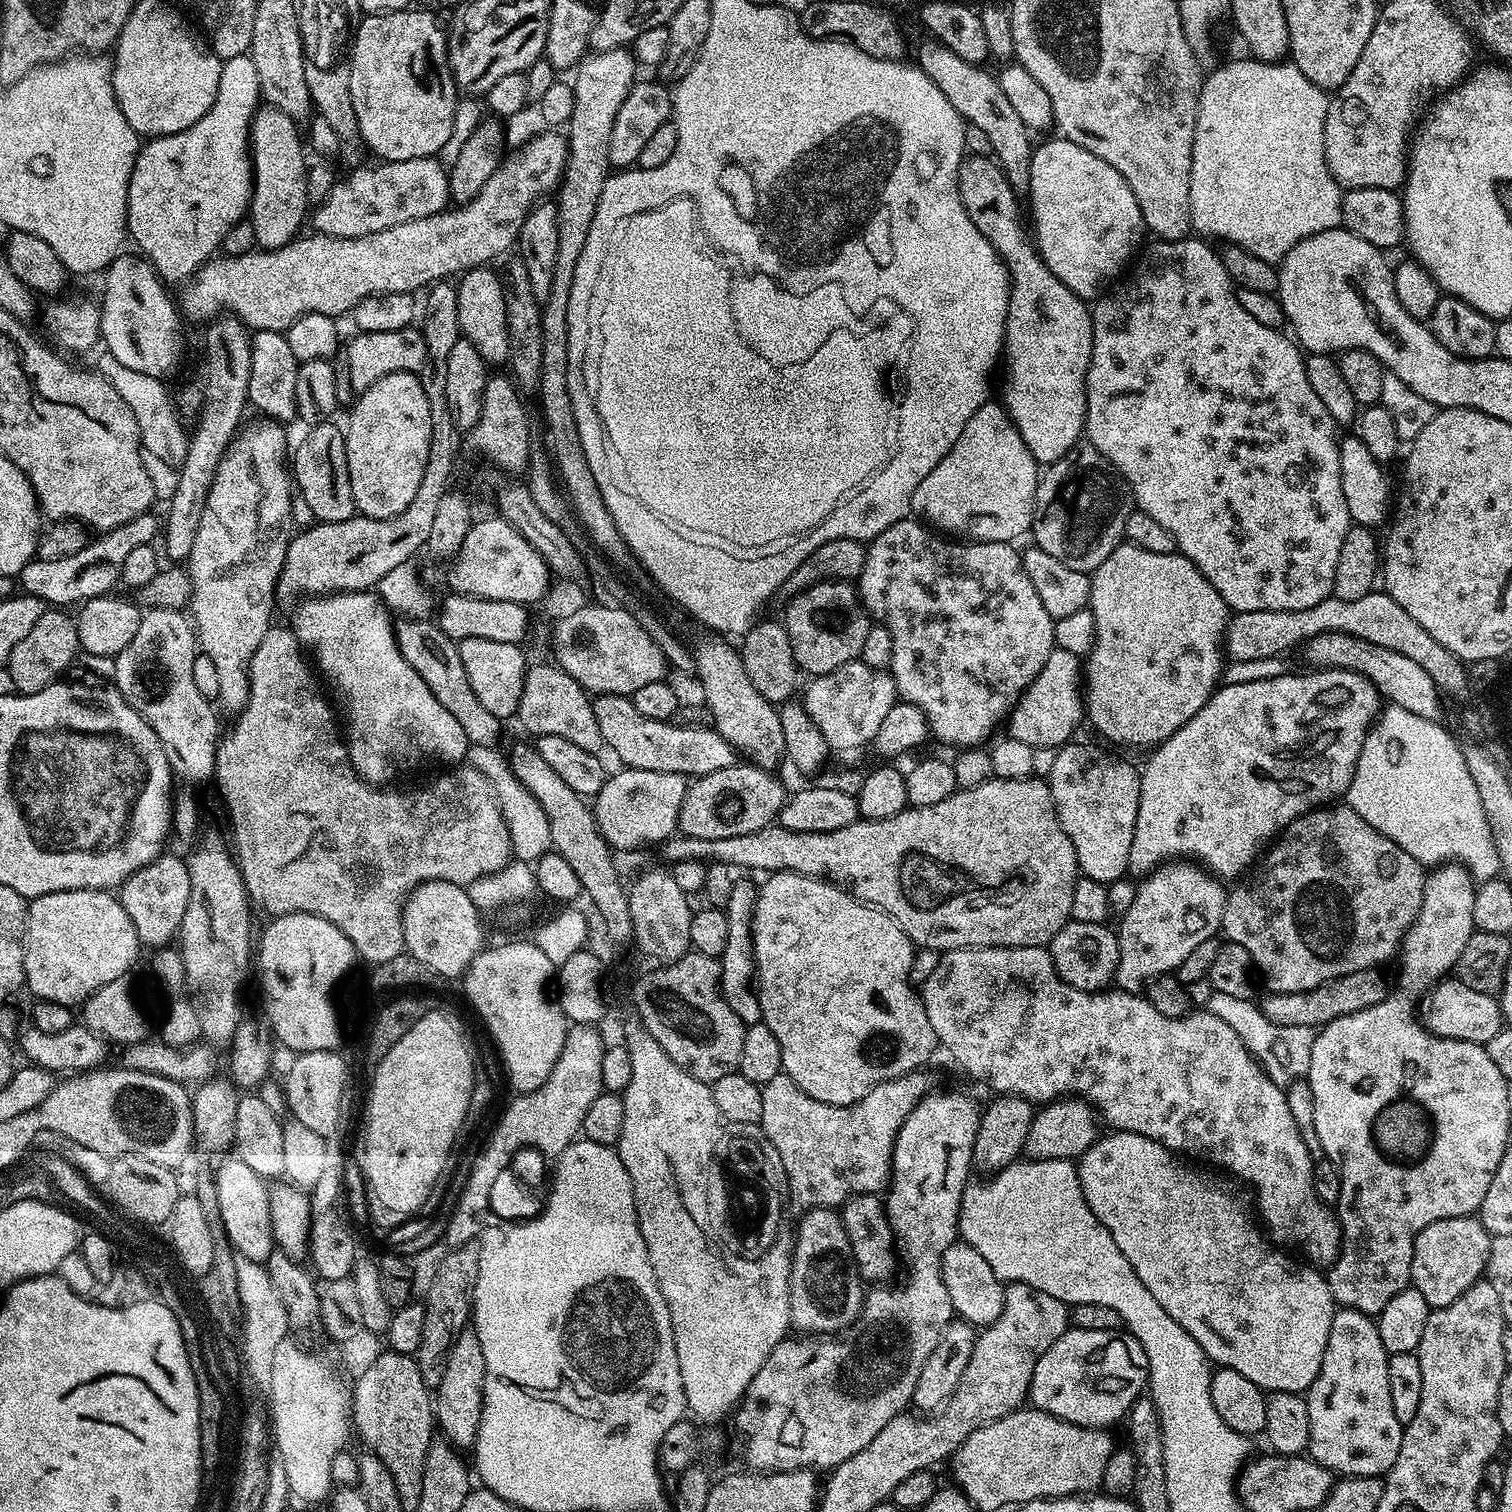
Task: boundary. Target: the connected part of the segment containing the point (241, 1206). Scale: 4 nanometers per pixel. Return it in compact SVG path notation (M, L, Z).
M228 1154L223 1157L224 1161L217 1166L214 1171L214 1179L216 1189L218 1190L218 1210L220 1211L220 1228L222 1232L228 1235L227 1243L239 1255L253 1260L254 1263L263 1265L274 1251L274 1241L272 1238L272 1223L270 1222L270 1198L268 1197L270 1188L265 1177L254 1174L254 1170L250 1170L250 1166L246 1166L246 1162L242 1162L239 1156Z

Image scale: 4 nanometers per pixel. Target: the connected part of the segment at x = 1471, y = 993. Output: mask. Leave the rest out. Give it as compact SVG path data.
M1441 979L1427 989L1426 995L1428 997L1425 998L1424 1005L1421 1008L1419 1005L1418 1016L1424 1027L1435 1036L1487 1046L1490 1038L1494 1038L1494 1034L1498 1034L1498 1030L1505 1027L1499 999L1490 994L1478 994L1478 990L1462 986L1458 979Z

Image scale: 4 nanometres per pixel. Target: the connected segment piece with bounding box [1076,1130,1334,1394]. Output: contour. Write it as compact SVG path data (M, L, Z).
M1115 1130L1109 1131L1107 1134L1097 1138L1078 1157L1076 1173L1082 1186L1082 1194L1090 1206L1090 1210L1096 1215L1096 1220L1102 1222L1102 1226L1106 1226L1110 1238L1114 1238L1118 1250L1122 1250L1126 1262L1130 1262L1130 1266L1134 1266L1134 1274L1138 1274L1138 1278L1142 1278L1142 1286L1146 1286L1146 1290L1150 1290L1150 1294L1154 1294L1158 1306L1162 1306L1162 1310L1166 1310L1166 1314L1170 1314L1170 1318L1174 1318L1174 1322L1178 1322L1178 1326L1182 1326L1182 1330L1186 1330L1186 1334L1190 1334L1190 1338L1194 1338L1194 1342L1198 1342L1198 1346L1202 1346L1202 1350L1213 1365L1238 1370L1238 1374L1250 1378L1250 1382L1254 1382L1254 1386L1263 1388L1265 1393L1307 1393L1314 1378L1318 1378L1318 1370L1322 1366L1322 1354L1326 1350L1326 1338L1330 1338L1330 1326L1332 1325L1334 1301L1325 1273L1317 1270L1311 1263L1299 1264L1298 1261L1291 1260L1283 1252L1283 1250L1285 1251L1283 1247L1277 1246L1261 1231L1254 1219L1253 1193L1241 1181L1231 1175L1209 1170L1204 1166L1193 1166L1187 1159L1181 1158L1166 1146L1162 1146L1142 1134Z

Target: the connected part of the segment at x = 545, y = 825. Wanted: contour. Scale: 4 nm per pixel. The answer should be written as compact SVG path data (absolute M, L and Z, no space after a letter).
M474 744L469 747L466 760L471 767L476 768L490 781L495 790L496 800L500 803L500 813L507 822L507 832L511 836L513 857L534 862L544 856L552 845L549 822L538 800L518 782L518 778L509 770L507 757L497 750L498 748L493 745Z

